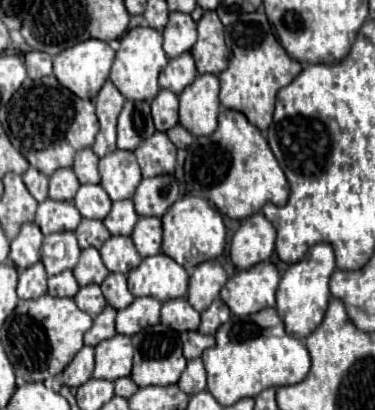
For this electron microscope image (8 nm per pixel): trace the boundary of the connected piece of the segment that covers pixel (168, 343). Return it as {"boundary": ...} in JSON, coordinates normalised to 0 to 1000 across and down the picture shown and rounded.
{"boundary":[[[405,793],[352,822],[357,841],[357,895],[347,910],[347,924],[368,944],[395,944],[395,939],[459,939],[480,924],[480,910],[496,900],[496,876],[485,866],[485,832],[480,817],[443,798],[443,793]]]}

